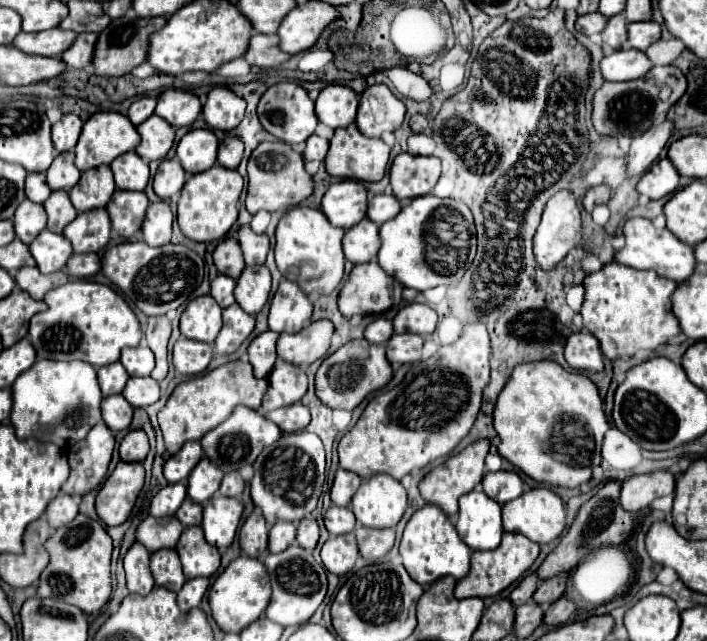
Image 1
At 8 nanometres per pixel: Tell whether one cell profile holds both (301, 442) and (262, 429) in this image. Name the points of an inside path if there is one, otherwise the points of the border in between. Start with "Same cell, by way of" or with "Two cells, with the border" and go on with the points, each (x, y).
Two cells, with the border (250, 466), (267, 447), (278, 441), (282, 434)

